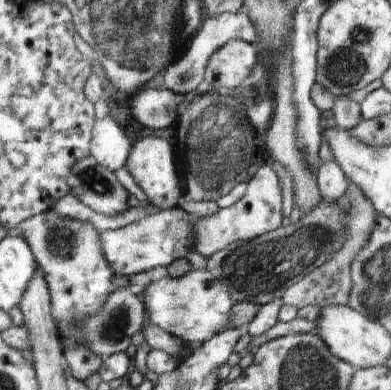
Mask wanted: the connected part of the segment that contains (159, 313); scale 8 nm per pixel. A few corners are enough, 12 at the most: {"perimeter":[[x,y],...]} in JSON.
{"perimeter":[[209,268],[141,291],[150,324],[201,345],[235,302]]}

